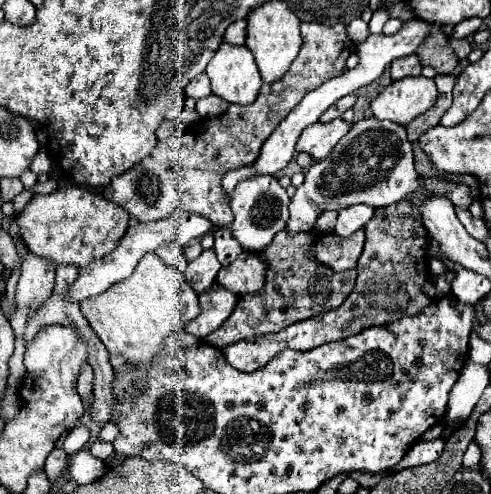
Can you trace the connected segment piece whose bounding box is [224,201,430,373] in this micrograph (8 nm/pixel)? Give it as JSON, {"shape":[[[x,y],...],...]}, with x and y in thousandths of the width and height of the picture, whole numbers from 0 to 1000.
{"shape":[[[831,407],[774,419],[766,423],[741,468],[745,496],[725,540],[729,565],[717,593],[688,626],[599,654],[595,662],[582,662],[562,678],[530,678],[473,694],[456,702],[456,723],[464,727],[464,735],[489,751],[513,755],[546,739],[546,731],[582,702],[627,711],[656,694],[725,678],[729,670],[758,658],[786,658],[831,638],[851,638],[876,613],[876,605],[859,593],[859,573],[872,565],[872,516],[864,512],[872,472],[855,443],[855,427]]]}

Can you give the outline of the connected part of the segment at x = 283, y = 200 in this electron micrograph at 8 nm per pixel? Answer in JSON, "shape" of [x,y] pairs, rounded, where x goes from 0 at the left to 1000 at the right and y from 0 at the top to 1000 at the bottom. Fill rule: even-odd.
{"shape":[[[530,354],[521,362],[493,366],[468,403],[468,423],[473,423],[473,451],[464,464],[473,468],[473,480],[493,496],[497,508],[534,508],[554,492],[558,476],[582,460],[587,447],[587,391],[582,383],[570,379],[566,362],[554,354]]]}

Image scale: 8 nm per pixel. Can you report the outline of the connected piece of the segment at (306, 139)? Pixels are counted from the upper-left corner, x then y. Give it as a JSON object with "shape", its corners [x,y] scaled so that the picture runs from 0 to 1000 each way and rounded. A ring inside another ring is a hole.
{"shape":[[[692,237],[672,249],[640,249],[611,273],[603,306],[627,310],[640,326],[656,326],[672,314],[680,294],[709,269],[709,261],[713,257]]]}

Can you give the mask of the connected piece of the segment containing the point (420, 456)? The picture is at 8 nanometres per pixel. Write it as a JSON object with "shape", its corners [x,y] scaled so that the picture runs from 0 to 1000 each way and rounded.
{"shape":[[[880,889],[880,893],[851,893],[831,917],[827,925],[798,949],[790,949],[790,957],[807,957],[807,953],[819,953],[819,949],[831,949],[831,945],[847,945],[847,941],[868,941],[868,937],[880,937],[896,925],[900,909],[904,909],[904,889]]]}

